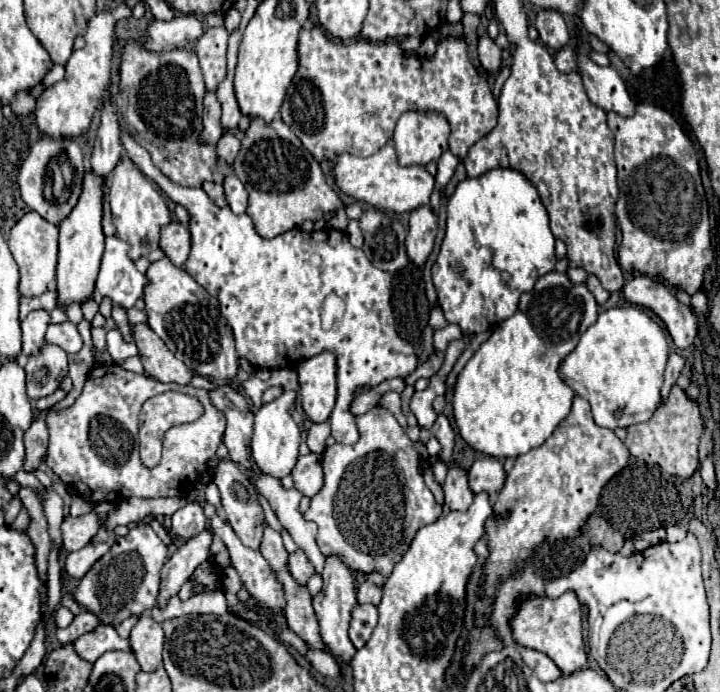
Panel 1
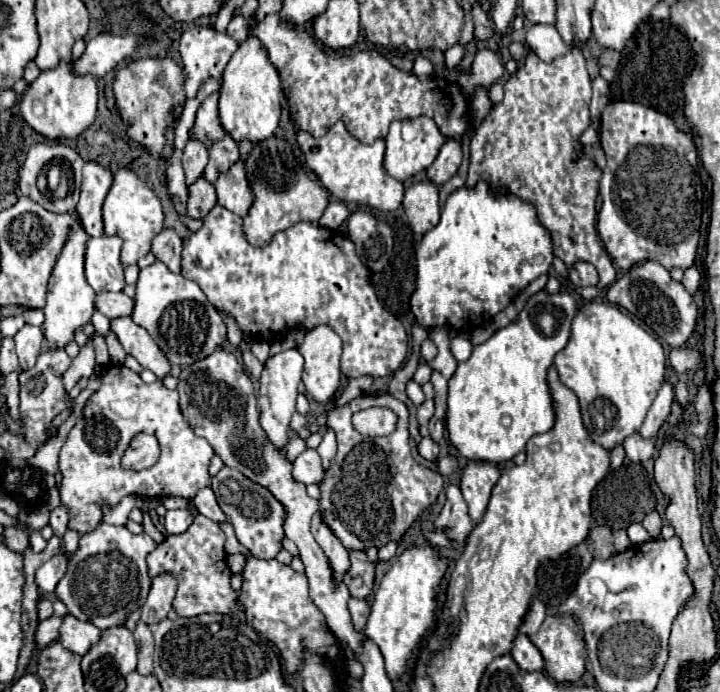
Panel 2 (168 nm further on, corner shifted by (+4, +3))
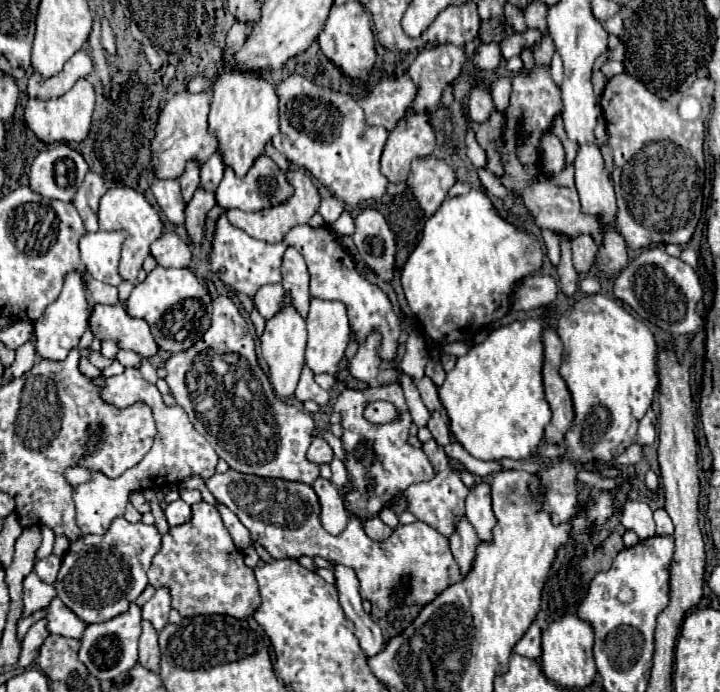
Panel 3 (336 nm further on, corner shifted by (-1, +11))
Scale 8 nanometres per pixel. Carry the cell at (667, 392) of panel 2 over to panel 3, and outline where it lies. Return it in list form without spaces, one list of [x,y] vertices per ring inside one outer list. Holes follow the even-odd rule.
[[[650,408],[650,410],[646,412],[646,416],[640,420],[640,428],[638,428],[638,440],[636,440],[640,446],[654,444],[654,440],[656,440],[656,422],[658,422],[656,412]]]

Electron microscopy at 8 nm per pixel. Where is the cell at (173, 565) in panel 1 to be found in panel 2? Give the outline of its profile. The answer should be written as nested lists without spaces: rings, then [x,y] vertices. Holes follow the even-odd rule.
[[[161,574],[157,578],[153,578],[149,596],[145,600],[145,604],[139,608],[141,612],[141,620],[149,626],[159,624],[159,620],[167,618],[167,612],[171,610],[171,602],[175,596],[175,578],[171,574]]]

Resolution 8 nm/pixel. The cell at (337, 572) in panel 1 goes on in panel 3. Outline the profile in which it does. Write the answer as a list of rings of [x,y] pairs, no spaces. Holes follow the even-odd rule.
[[[318,478],[312,484],[312,488],[320,500],[320,522],[322,522],[324,530],[334,536],[342,534],[348,524],[348,512],[342,504],[340,492],[332,486],[330,480],[324,480],[324,478]]]

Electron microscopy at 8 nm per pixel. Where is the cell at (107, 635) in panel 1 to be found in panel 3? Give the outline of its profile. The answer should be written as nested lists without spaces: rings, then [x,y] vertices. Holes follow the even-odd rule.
[[[54,598],[52,604],[48,606],[48,630],[66,638],[82,638],[84,630],[86,630],[86,622],[82,622],[68,606],[64,606],[64,602],[60,598]]]

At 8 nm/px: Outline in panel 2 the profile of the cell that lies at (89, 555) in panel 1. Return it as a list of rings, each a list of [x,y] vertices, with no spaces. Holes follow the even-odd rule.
[[[53,556],[45,564],[41,564],[35,572],[35,584],[41,592],[53,592],[57,582],[65,576],[67,570],[67,556]]]

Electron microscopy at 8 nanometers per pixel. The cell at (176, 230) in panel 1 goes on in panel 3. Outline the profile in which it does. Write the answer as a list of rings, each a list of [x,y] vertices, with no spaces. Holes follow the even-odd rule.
[[[166,232],[152,242],[150,254],[164,268],[190,268],[192,264],[192,250],[176,232]]]

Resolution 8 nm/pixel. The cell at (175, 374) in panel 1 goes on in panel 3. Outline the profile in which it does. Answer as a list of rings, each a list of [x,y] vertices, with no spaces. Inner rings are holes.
[[[94,304],[90,328],[100,340],[114,340],[120,348],[132,350],[140,356],[150,358],[158,352],[158,344],[150,334],[148,322],[132,318],[124,306]]]

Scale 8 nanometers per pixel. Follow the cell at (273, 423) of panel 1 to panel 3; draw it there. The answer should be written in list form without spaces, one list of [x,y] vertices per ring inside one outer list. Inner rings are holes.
[[[286,296],[286,308],[266,322],[266,330],[260,338],[260,350],[270,370],[270,382],[280,400],[288,400],[294,396],[294,390],[300,380],[300,372],[304,366],[304,350],[306,350],[306,322],[292,308],[290,298]]]

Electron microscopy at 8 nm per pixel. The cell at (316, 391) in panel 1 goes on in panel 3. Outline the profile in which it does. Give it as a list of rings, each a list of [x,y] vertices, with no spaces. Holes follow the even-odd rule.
[[[310,300],[310,312],[306,318],[308,326],[308,348],[306,348],[306,366],[314,374],[330,374],[336,376],[340,370],[340,360],[344,358],[344,350],[350,340],[350,326],[344,304],[328,302],[328,300]]]

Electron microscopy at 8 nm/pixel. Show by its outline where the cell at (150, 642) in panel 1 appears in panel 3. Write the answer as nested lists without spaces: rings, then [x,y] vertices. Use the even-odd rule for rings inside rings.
[[[142,620],[142,636],[140,636],[140,658],[138,662],[152,672],[160,668],[160,648],[158,648],[158,632],[148,620]]]

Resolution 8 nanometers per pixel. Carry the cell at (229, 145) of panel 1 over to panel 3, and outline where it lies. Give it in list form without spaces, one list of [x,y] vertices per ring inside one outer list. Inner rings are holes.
[[[216,150],[204,164],[202,164],[202,170],[200,170],[200,186],[202,188],[208,188],[208,190],[216,190],[220,180],[222,180],[222,174],[224,174],[224,160],[222,160],[222,150]]]

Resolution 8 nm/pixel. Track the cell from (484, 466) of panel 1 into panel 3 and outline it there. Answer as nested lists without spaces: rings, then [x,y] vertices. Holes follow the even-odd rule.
[[[480,480],[470,488],[470,494],[466,498],[466,516],[476,528],[478,538],[488,542],[492,536],[492,528],[496,526],[496,516],[492,512],[490,484],[486,480]]]

